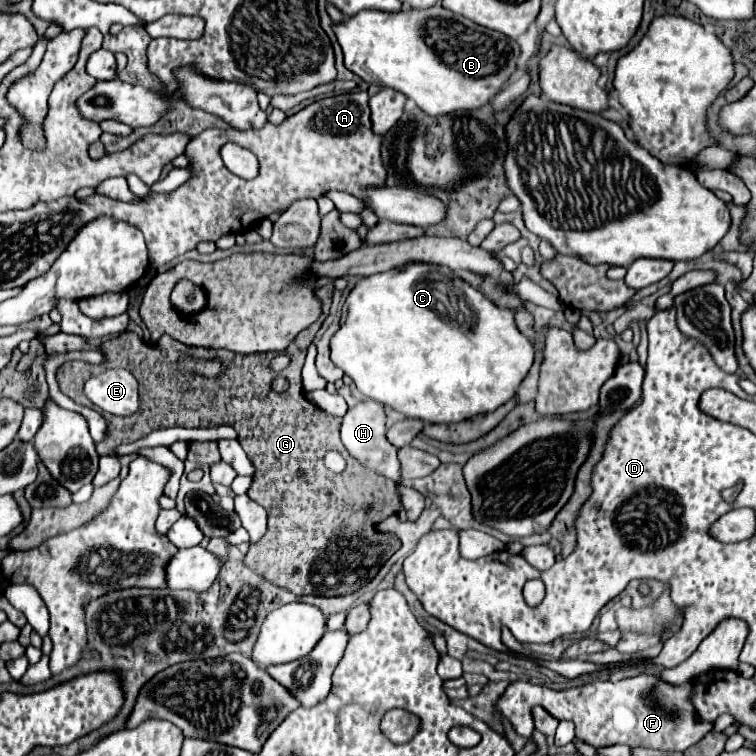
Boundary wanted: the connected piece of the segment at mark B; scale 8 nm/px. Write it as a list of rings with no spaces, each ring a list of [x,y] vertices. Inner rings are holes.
[[[435,4],[427,10],[401,10],[395,14],[363,10],[357,16],[337,24],[335,34],[345,54],[345,66],[353,74],[369,84],[403,92],[407,98],[415,100],[415,104],[429,116],[445,116],[457,110],[483,108],[495,94],[499,94],[503,84],[517,70],[517,58],[521,54],[521,48],[515,40],[479,26],[473,20],[443,8],[441,4]]]

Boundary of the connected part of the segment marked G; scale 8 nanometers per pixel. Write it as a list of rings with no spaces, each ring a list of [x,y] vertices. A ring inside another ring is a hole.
[[[319,318],[315,324],[301,330],[289,346],[287,352],[291,354],[291,364],[287,366],[285,376],[289,378],[289,388],[285,392],[275,392],[271,388],[271,380],[283,376],[269,366],[277,352],[243,356],[225,348],[217,350],[199,346],[191,352],[183,342],[171,336],[161,336],[155,346],[147,346],[135,332],[129,330],[103,344],[107,366],[127,368],[137,378],[139,410],[127,418],[107,416],[101,412],[103,418],[107,418],[109,436],[103,444],[97,444],[97,452],[101,456],[115,454],[113,446],[137,442],[159,428],[215,424],[233,426],[239,434],[239,444],[257,470],[247,496],[261,504],[269,516],[267,534],[261,542],[251,544],[243,562],[271,584],[281,586],[295,596],[343,596],[369,584],[379,568],[401,548],[397,536],[379,532],[377,524],[393,514],[399,520],[415,520],[419,518],[425,502],[425,496],[421,496],[415,488],[397,482],[397,496],[393,480],[367,472],[367,468],[359,468],[339,440],[339,418],[323,412],[301,396],[301,366],[307,346],[313,342],[321,324],[323,320]],[[181,352],[189,352],[199,358],[217,358],[225,364],[225,372],[219,378],[187,374],[177,366],[177,356]],[[329,450],[339,452],[347,460],[345,472],[335,474],[325,468],[323,456]],[[299,470],[305,470],[303,478],[299,478]]]

